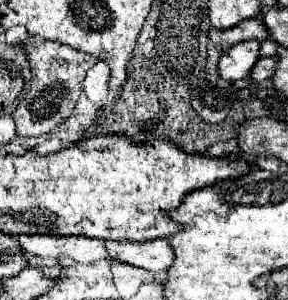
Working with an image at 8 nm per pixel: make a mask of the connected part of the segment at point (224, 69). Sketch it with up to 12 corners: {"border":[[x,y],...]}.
{"border":[[246,40],[218,60],[224,80],[242,80],[258,60],[260,42]]}

